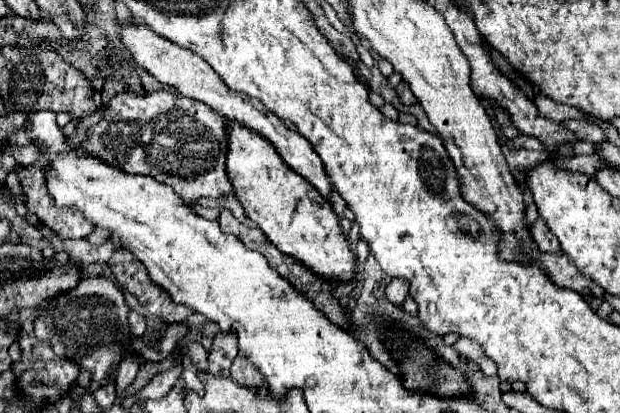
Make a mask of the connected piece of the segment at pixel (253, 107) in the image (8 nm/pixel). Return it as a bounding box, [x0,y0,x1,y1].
[119,23,333,197]

